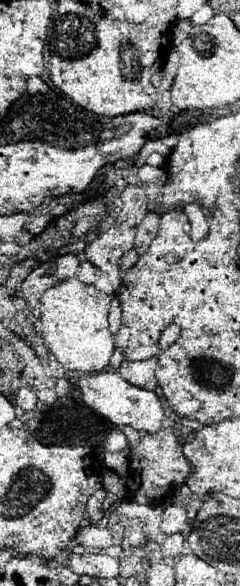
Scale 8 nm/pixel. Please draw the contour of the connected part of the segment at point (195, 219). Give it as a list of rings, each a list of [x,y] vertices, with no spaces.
[[[196,202],[184,204],[184,214],[188,216],[188,222],[192,224],[192,232],[194,232],[194,240],[198,242],[204,232],[206,232],[206,216],[202,214],[202,208]]]

